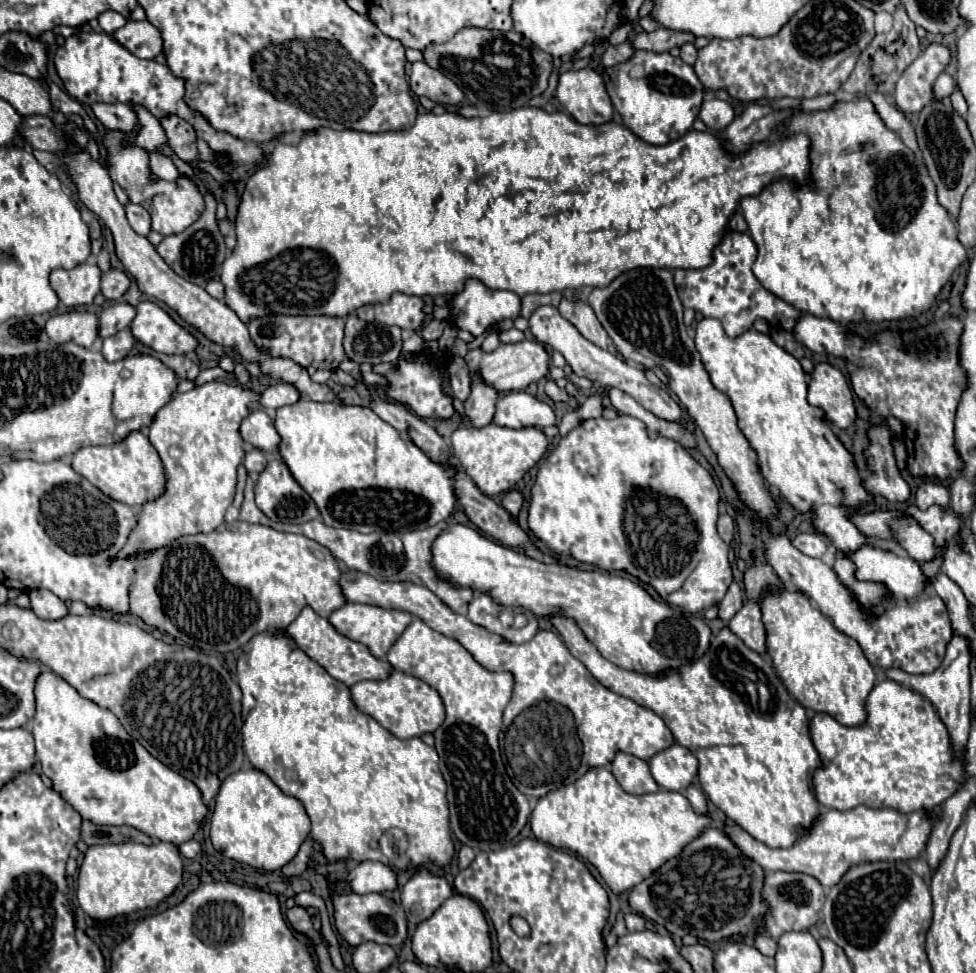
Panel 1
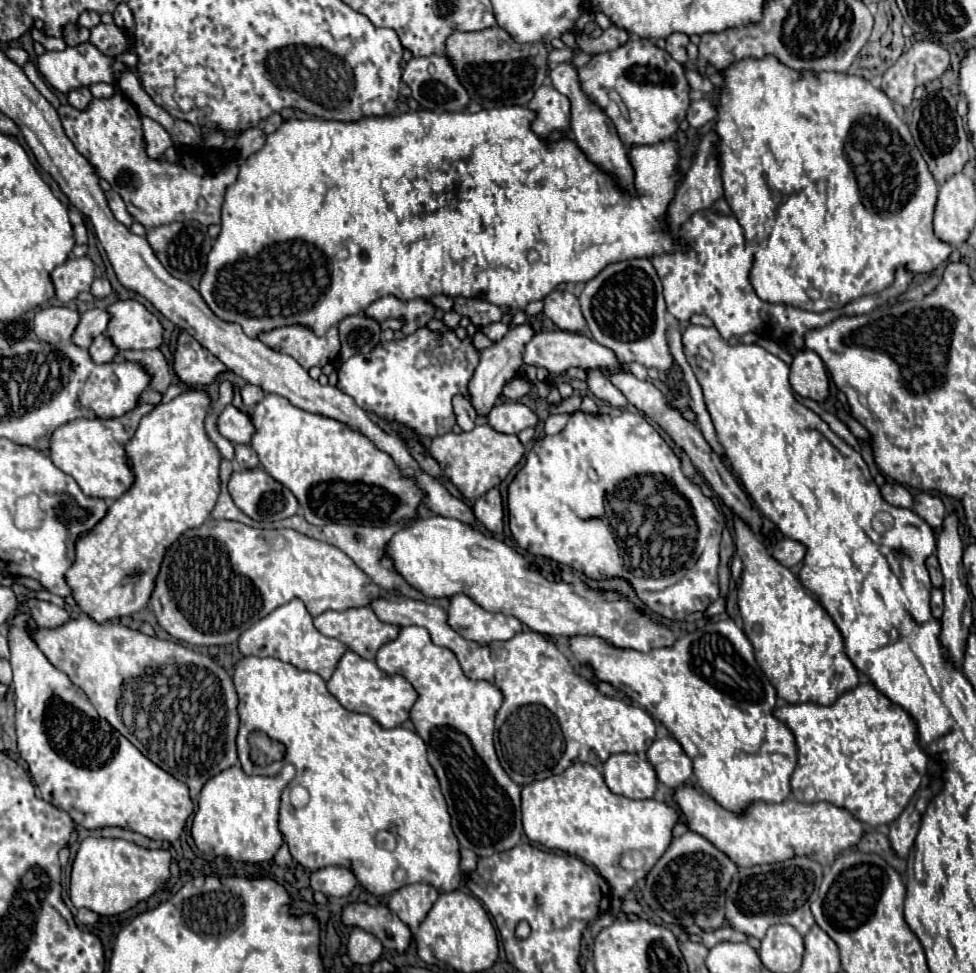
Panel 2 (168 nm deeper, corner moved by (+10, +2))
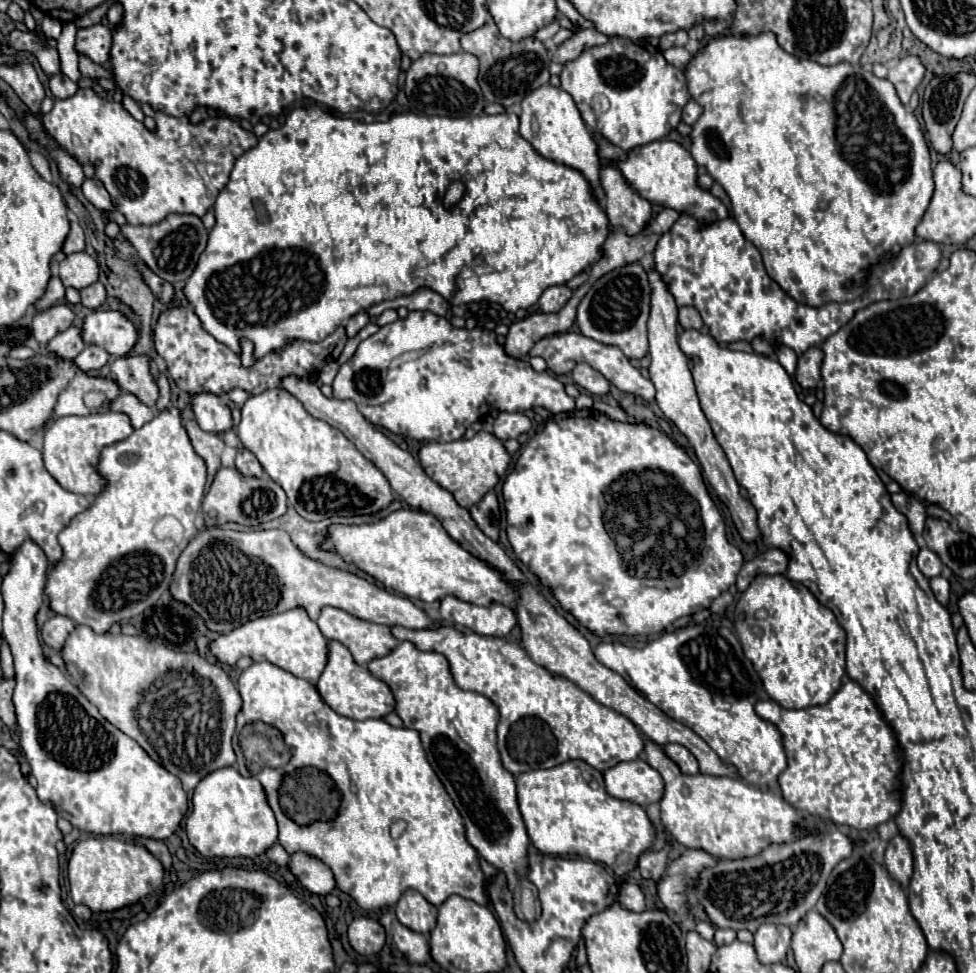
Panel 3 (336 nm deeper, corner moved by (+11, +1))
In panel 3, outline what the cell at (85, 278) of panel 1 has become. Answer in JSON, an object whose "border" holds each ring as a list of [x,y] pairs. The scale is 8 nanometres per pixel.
{"border":[[[86,251],[72,253],[60,263],[58,277],[64,283],[64,287],[84,289],[98,281],[98,265]]]}

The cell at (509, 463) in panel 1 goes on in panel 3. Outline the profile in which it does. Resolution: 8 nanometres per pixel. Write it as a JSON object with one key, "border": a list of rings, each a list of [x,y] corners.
{"border":[[[478,431],[472,439],[458,439],[450,443],[426,443],[422,445],[418,457],[426,475],[434,479],[440,487],[448,489],[454,499],[466,509],[478,503],[490,489],[496,487],[496,483],[508,471],[512,461],[504,443],[486,431]]]}

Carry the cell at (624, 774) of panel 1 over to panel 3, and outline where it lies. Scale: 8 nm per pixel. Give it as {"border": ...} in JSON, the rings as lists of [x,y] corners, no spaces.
{"border":[[[622,761],[604,771],[606,791],[616,799],[626,799],[636,805],[650,805],[662,799],[664,783],[658,771],[654,771],[646,761]]]}

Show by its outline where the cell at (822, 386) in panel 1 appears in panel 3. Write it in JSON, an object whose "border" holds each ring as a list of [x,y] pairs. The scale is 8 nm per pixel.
{"border":[[[810,347],[810,351],[798,357],[798,369],[794,379],[802,389],[816,389],[820,383],[820,365],[822,365],[822,351],[820,347]]]}

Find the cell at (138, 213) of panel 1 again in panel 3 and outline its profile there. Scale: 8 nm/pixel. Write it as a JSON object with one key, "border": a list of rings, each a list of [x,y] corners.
{"border":[[[86,179],[86,181],[82,183],[82,193],[84,193],[84,197],[86,197],[94,207],[98,207],[100,211],[104,211],[104,213],[114,213],[112,197],[110,197],[110,193],[106,191],[106,187],[104,187],[98,179]]]}

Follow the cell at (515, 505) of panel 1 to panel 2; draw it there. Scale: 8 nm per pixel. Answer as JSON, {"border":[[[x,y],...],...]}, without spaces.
{"border":[[[491,488],[485,496],[481,496],[475,506],[473,512],[477,516],[477,520],[493,534],[501,534],[503,532],[503,502],[501,502],[501,494],[497,488]]]}

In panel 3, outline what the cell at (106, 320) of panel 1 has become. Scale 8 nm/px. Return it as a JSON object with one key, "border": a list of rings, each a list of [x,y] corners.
{"border":[[[72,325],[70,329],[58,333],[50,343],[48,349],[62,359],[74,359],[82,353],[84,349],[84,339],[82,339],[82,325]]]}

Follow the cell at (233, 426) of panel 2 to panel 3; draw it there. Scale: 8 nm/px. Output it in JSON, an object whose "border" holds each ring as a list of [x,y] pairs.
{"border":[[[212,393],[194,395],[192,409],[194,409],[198,425],[208,433],[222,435],[234,427],[232,413],[230,413],[228,405],[222,403],[222,399],[218,395],[212,395]]]}

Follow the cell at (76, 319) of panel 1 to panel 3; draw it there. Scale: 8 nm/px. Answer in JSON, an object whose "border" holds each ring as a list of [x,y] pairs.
{"border":[[[52,305],[34,315],[34,329],[32,335],[38,343],[48,343],[54,335],[66,331],[74,323],[76,315],[70,311],[68,305]]]}

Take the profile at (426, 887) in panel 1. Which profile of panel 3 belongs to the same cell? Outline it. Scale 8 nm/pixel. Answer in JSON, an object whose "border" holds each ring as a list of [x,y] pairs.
{"border":[[[408,889],[402,893],[394,911],[402,925],[406,925],[408,929],[422,933],[422,935],[428,935],[434,929],[436,913],[438,913],[436,907],[414,889]]]}

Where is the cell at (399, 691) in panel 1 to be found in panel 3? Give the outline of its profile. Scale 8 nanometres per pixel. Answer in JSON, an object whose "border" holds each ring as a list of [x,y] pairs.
{"border":[[[328,641],[328,647],[330,647],[330,653],[328,653],[328,665],[324,669],[324,673],[320,675],[318,683],[316,683],[316,689],[320,691],[322,699],[340,715],[344,717],[350,717],[350,719],[382,719],[386,717],[388,713],[394,711],[396,707],[396,699],[390,691],[390,687],[374,677],[368,667],[364,665],[358,665],[350,651],[338,643],[338,641]]]}

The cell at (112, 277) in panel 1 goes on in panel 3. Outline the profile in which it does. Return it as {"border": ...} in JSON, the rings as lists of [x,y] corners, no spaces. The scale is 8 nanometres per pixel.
{"border":[[[92,283],[90,287],[84,287],[80,295],[82,295],[82,305],[90,309],[98,309],[106,301],[106,289],[102,283]]]}

